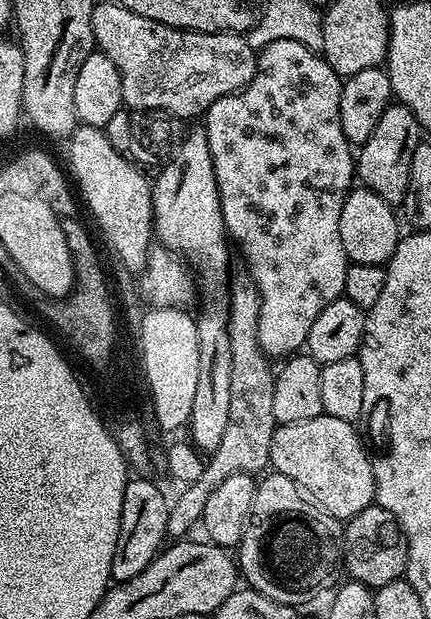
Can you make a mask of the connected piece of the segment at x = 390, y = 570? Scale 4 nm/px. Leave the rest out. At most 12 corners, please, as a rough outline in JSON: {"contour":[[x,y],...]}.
{"contour":[[384,507],[343,529],[343,567],[370,589],[407,574],[407,542]]}

